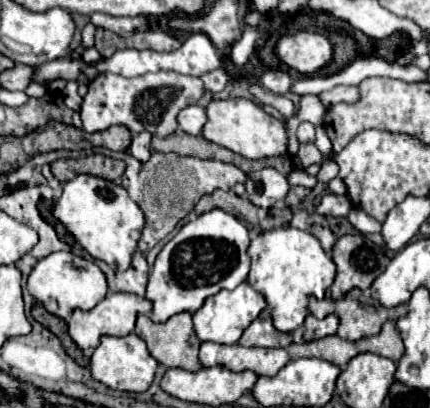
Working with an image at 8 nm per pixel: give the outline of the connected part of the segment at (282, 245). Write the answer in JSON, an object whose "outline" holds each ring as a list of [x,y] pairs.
{"outline":[[[281,226],[261,232],[251,240],[247,254],[251,256],[251,270],[247,282],[259,290],[271,310],[273,326],[281,332],[299,328],[307,316],[309,296],[323,298],[331,282],[335,280],[335,264],[323,252],[319,240],[293,226]]]}

